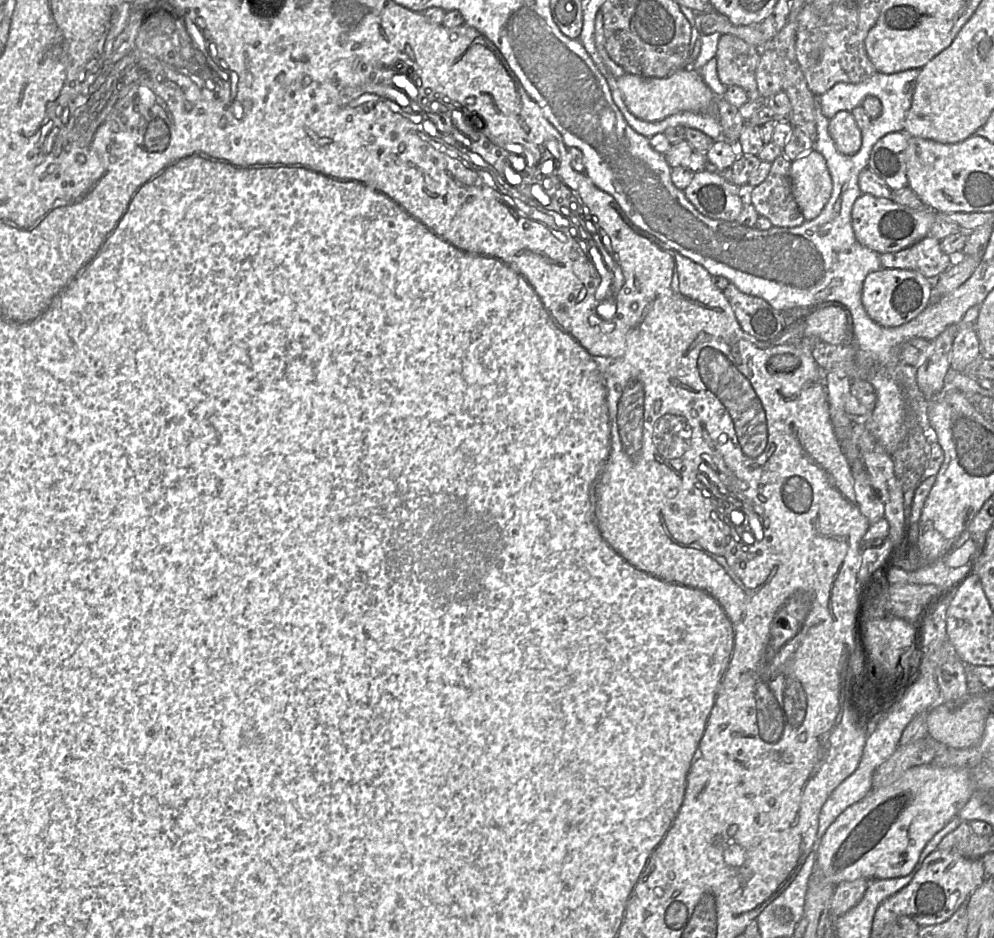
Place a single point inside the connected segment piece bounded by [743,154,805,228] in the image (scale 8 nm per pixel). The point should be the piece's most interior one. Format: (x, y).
(773, 199)

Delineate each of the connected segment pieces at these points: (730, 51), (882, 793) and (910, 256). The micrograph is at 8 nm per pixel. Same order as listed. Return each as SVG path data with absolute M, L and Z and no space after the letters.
M722 35L717 45L716 59L719 80L725 87L741 87L747 95L747 101L762 99L756 84L756 69L760 58L760 51L761 50L733 35Z
M933 763L911 767L893 783L872 789L866 797L837 817L816 846L817 867L836 885L860 878L873 880L904 877L914 869L927 842L957 816L974 790L974 781L967 769Z
M925 236L913 245L894 253L879 254L882 268L915 271L935 280L954 262L954 257L943 253L939 241Z

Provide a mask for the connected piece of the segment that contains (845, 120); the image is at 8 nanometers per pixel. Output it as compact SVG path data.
M841 111L829 120L828 132L836 149L844 155L853 155L861 147L861 129L851 112Z

